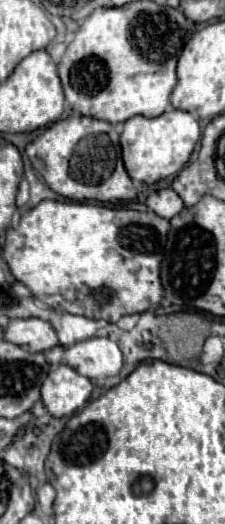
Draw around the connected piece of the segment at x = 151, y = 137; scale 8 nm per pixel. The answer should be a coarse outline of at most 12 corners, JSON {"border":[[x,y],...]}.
{"border":[[187,111],[135,115],[121,133],[133,181],[177,175],[199,141]]}

